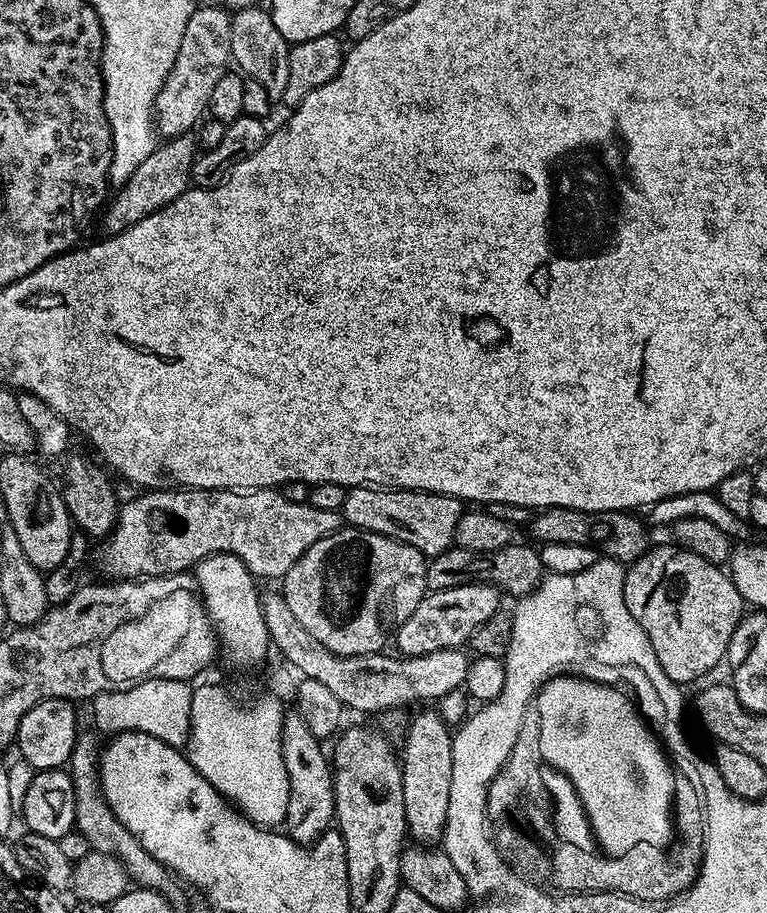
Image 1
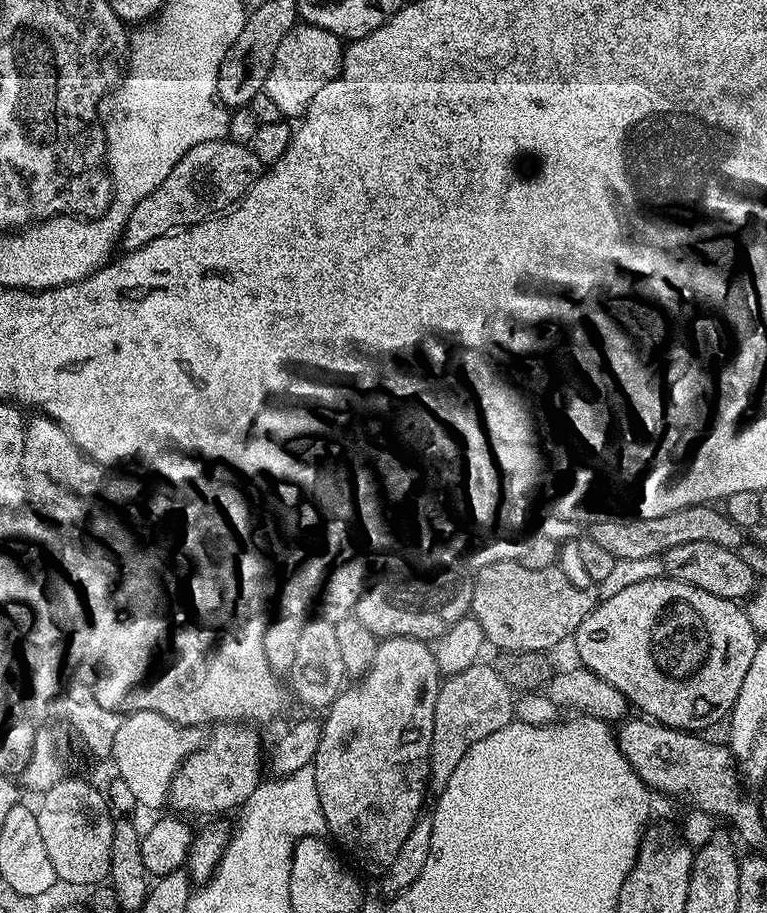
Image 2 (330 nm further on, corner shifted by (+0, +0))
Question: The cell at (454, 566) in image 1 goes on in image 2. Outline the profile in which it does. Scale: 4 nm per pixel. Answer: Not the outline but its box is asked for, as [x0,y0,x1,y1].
[470,560,598,652]

